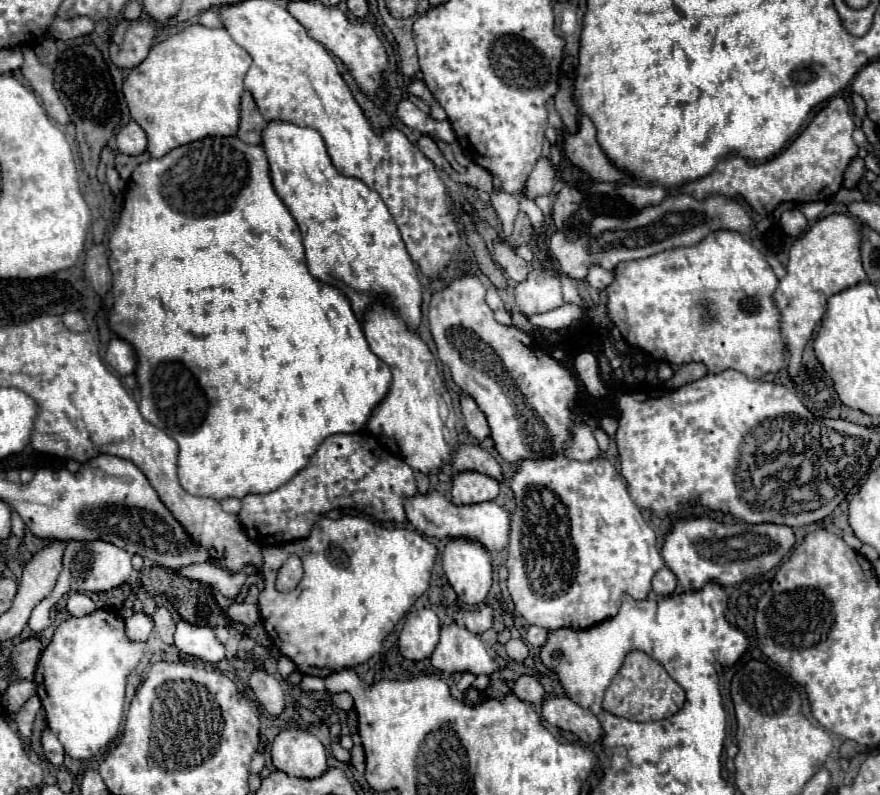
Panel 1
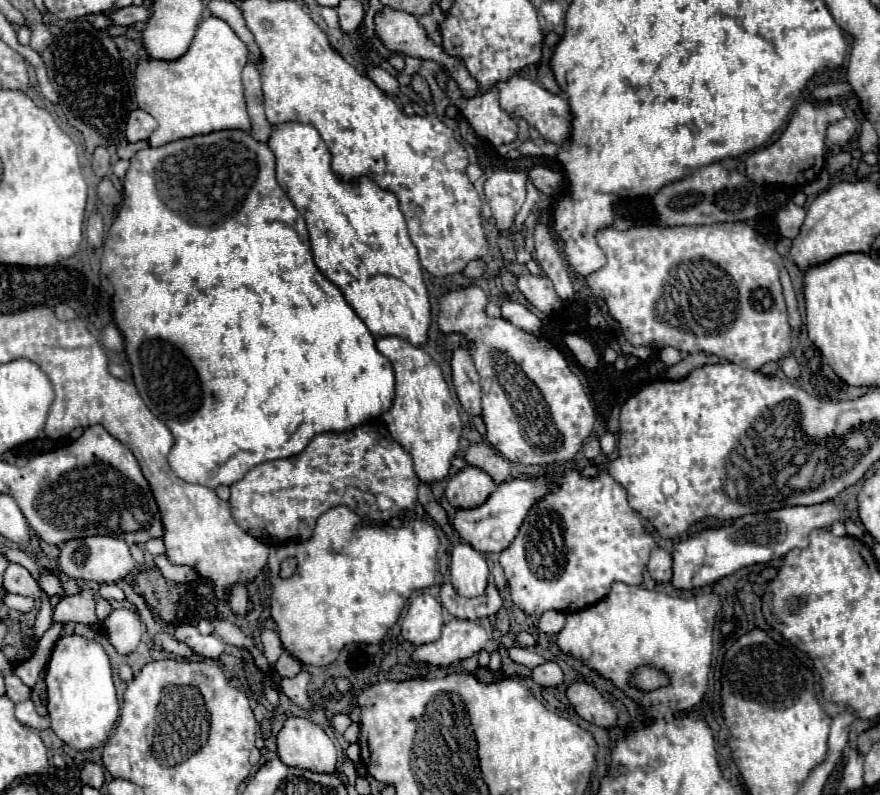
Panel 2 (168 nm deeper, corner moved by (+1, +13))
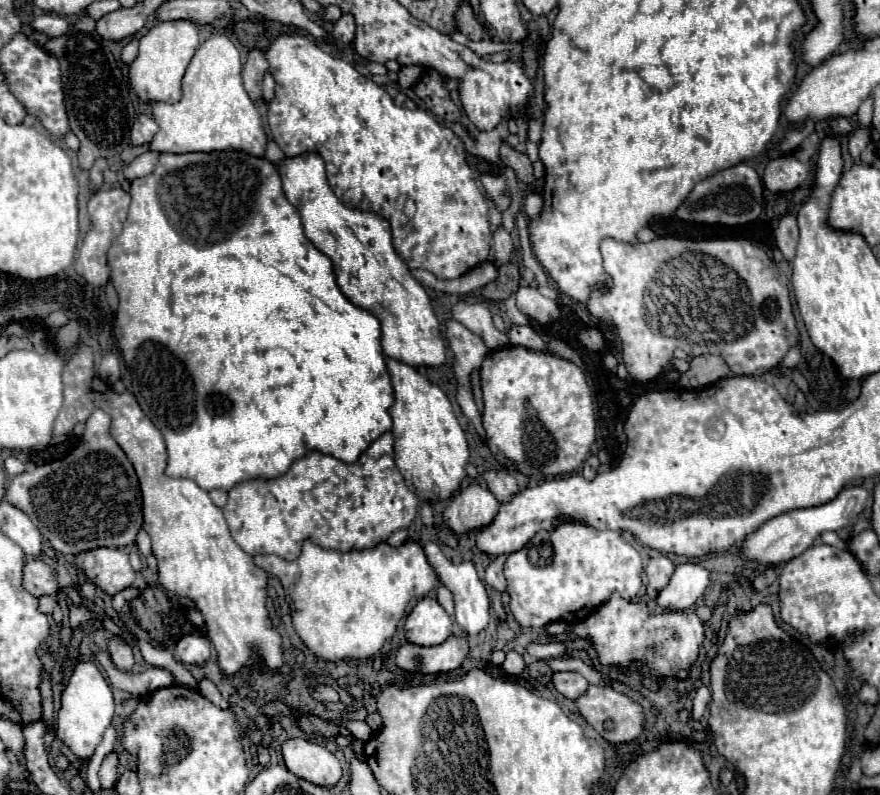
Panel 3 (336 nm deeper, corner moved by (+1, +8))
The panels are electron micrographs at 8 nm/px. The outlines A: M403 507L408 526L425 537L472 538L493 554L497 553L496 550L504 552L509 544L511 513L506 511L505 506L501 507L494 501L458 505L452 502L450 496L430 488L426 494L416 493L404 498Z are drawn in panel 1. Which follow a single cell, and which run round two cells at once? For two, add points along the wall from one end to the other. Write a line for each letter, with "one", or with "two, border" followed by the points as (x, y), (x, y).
A: one

